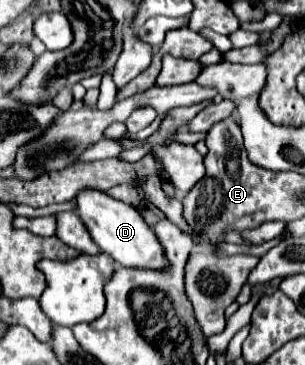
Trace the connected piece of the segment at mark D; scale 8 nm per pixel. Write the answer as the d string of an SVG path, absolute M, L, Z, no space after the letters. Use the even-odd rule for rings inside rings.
M83 190L77 196L77 214L89 228L91 238L95 244L113 256L115 262L119 262L125 268L145 268L145 270L167 270L169 262L165 258L163 246L159 244L159 238L155 232L147 226L143 216L139 214L137 208L119 202L105 192L95 192L95 190Z

